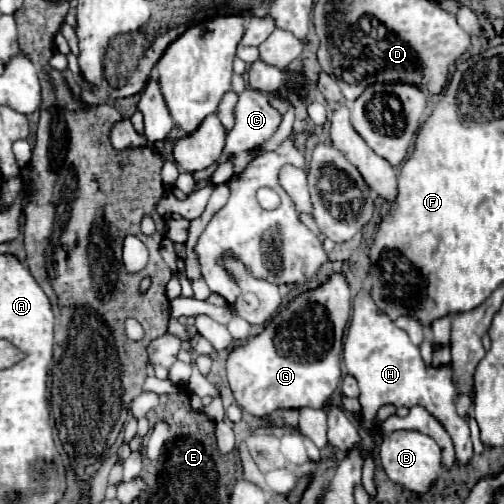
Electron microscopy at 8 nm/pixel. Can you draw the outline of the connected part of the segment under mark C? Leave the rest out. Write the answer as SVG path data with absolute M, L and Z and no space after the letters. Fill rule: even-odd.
M245 89L239 95L239 103L235 107L235 127L227 135L225 149L217 163L223 163L231 155L239 155L261 145L263 141L269 141L277 133L281 121L283 115L269 103L265 93Z

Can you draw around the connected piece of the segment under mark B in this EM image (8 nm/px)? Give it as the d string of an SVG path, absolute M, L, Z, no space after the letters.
M391 431L379 445L381 465L393 483L403 485L413 493L429 493L441 473L441 449L437 443L419 431Z

